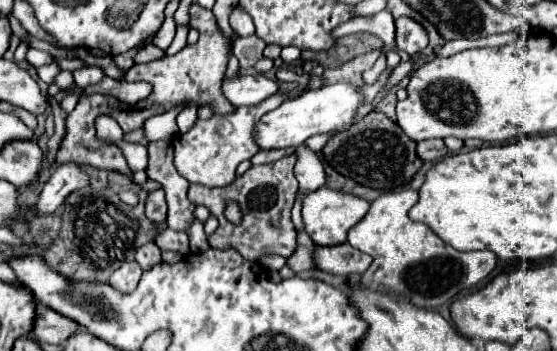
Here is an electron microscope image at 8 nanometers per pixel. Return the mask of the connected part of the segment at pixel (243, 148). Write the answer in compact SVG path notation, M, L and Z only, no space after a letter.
M307 62L304 64L303 75L297 75L293 70L282 68L277 71L276 76L287 76L287 79L299 80L299 86L289 93L278 92L278 96L266 98L258 106L238 106L230 116L218 116L214 114L208 120L196 120L194 128L186 134L178 134L172 144L174 144L174 164L180 176L184 176L188 182L200 182L204 186L226 186L232 184L236 178L236 166L242 160L252 158L258 152L258 146L254 144L252 128L254 124L270 110L278 108L284 100L300 96L309 83L309 72L318 65L317 62Z

